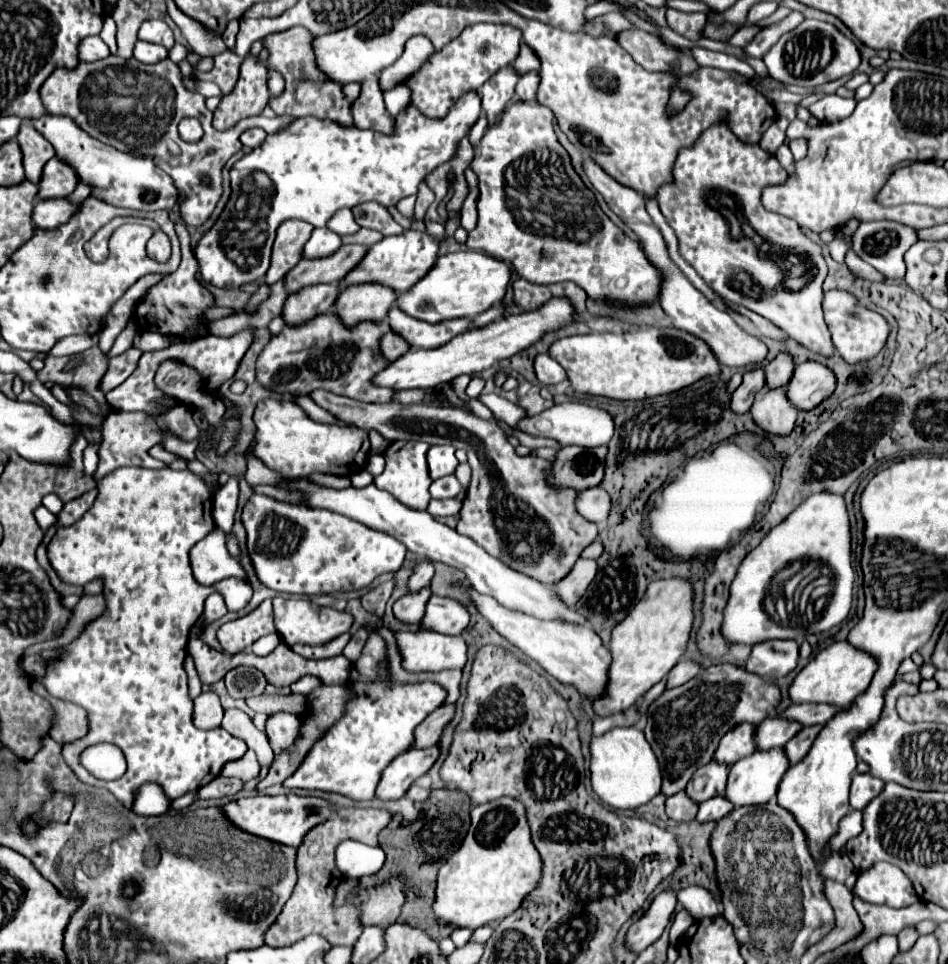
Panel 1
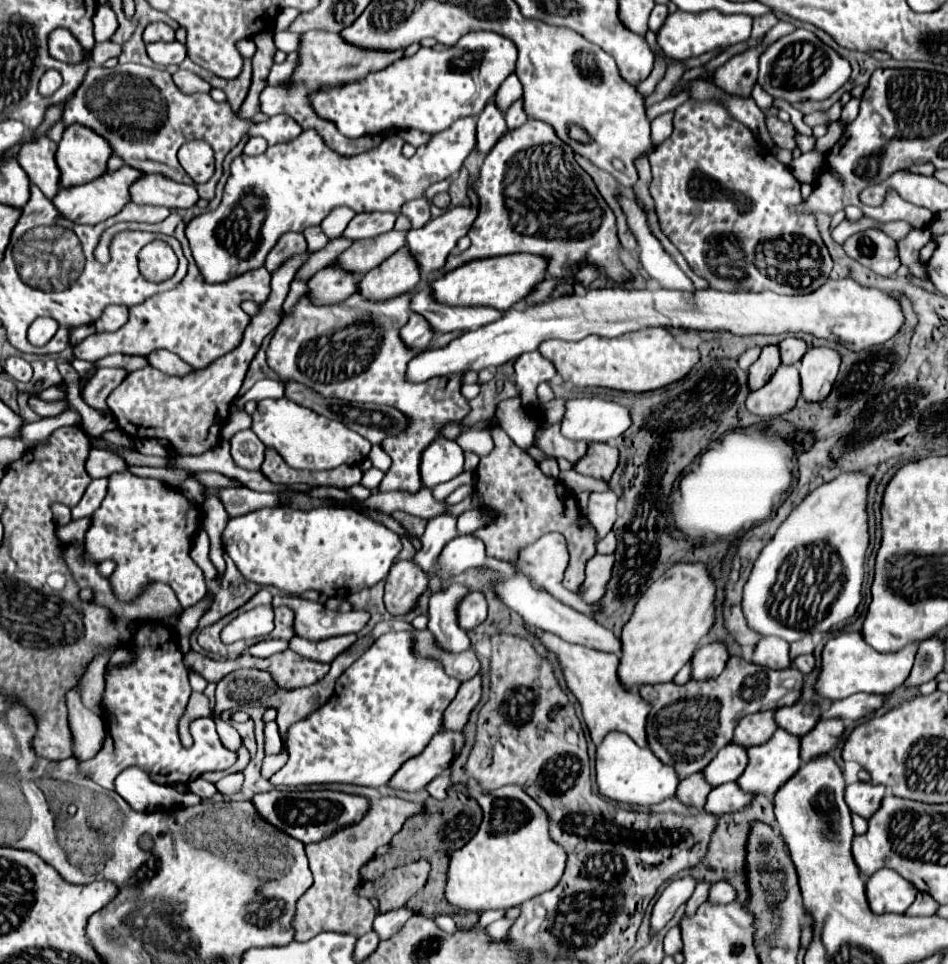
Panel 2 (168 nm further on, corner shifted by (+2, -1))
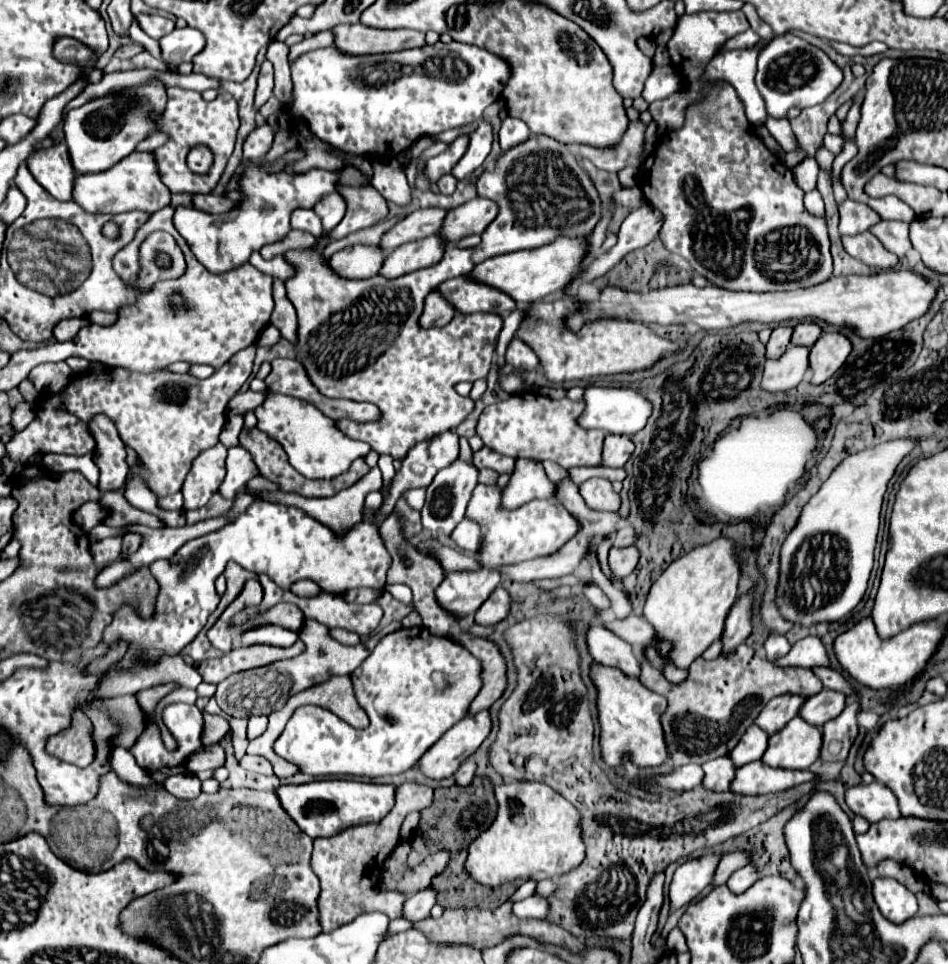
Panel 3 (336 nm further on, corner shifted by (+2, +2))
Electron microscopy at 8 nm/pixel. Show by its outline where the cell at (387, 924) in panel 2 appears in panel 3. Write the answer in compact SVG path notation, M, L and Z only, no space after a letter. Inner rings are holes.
M426 888L414 896L410 896L406 900L406 912L404 912L404 918L406 920L412 920L412 922L418 922L418 920L424 920L430 916L430 910L432 906L436 904L436 888Z

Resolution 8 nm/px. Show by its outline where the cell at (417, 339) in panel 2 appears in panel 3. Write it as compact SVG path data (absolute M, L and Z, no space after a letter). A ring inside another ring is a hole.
M434 290L430 292L430 296L426 298L426 308L424 308L424 314L420 318L420 324L424 328L432 328L432 326L446 326L452 316L456 314L454 306L450 302L446 302L446 298Z

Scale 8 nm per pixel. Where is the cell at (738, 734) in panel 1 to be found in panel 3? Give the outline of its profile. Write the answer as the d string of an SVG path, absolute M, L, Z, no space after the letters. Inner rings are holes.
M782 694L776 696L774 700L770 700L764 710L760 712L756 724L766 730L768 734L774 734L778 730L782 730L794 716L798 716L800 706L806 702L804 696L800 694Z

